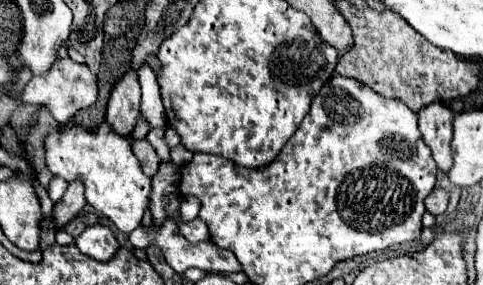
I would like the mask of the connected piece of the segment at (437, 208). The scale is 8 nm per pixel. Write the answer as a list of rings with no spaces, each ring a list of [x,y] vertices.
[[[435,187],[435,189],[427,195],[427,199],[425,199],[427,211],[433,213],[433,215],[441,215],[441,213],[445,213],[447,203],[449,203],[449,193],[443,191],[443,189],[437,189],[437,187]]]

